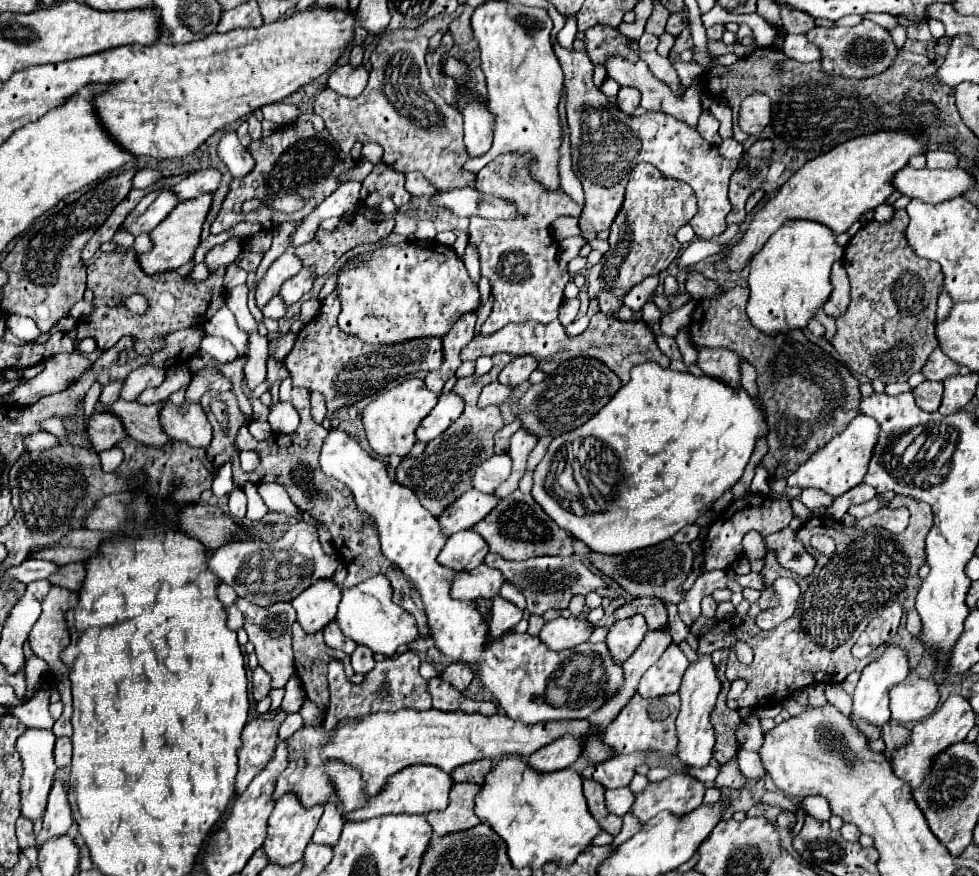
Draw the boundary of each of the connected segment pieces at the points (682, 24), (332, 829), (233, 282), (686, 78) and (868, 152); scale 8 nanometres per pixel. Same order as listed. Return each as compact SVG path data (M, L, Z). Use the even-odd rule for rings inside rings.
M687 11L673 13L667 21L665 31L673 36L678 36L687 26Z
M327 805L323 811L323 817L319 821L319 827L313 833L313 843L335 847L343 829L343 819L341 813L337 811L335 805Z
M231 264L227 267L226 271L223 285L227 291L231 291L238 285L245 284L248 273L244 269L241 269L236 264Z
M681 57L673 59L673 67L675 67L675 71L677 71L677 75L679 75L679 79L681 79L681 83L685 87L689 87L695 81L699 81L699 77L703 73L703 69L699 69L699 65L695 65L695 61L685 63L685 61L681 61Z
M881 131L837 145L829 153L805 163L797 173L793 173L779 193L755 213L745 235L715 263L715 267L719 271L739 273L787 219L809 219L829 227L833 233L845 233L865 211L885 203L885 199L893 193L893 185L889 185L893 173L903 169L909 157L919 153L925 153L925 145L921 145L917 137L909 137L909 133Z

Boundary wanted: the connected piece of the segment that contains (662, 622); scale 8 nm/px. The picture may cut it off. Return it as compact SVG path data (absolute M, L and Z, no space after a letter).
M633 599L631 603L619 607L615 611L615 619L627 619L631 615L637 615L641 613L645 619L647 619L647 625L649 625L649 631L659 631L659 629L665 629L669 627L667 623L667 609L663 605L661 599Z

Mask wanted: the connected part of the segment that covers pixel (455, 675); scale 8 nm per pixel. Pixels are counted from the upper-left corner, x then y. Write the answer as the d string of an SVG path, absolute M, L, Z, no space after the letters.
M451 663L445 671L443 671L443 681L449 681L455 689L459 689L459 691L463 691L469 683L471 683L471 679L473 679L475 675L473 675L473 669L469 667L469 665L465 665L465 663Z

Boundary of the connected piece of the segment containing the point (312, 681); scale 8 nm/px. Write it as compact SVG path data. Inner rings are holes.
M293 625L293 651L297 675L307 691L307 699L313 701L321 711L329 705L329 687L327 687L327 663L337 659L343 663L348 677L354 675L349 657L341 651L329 649L323 641L323 635L309 635L301 625Z

